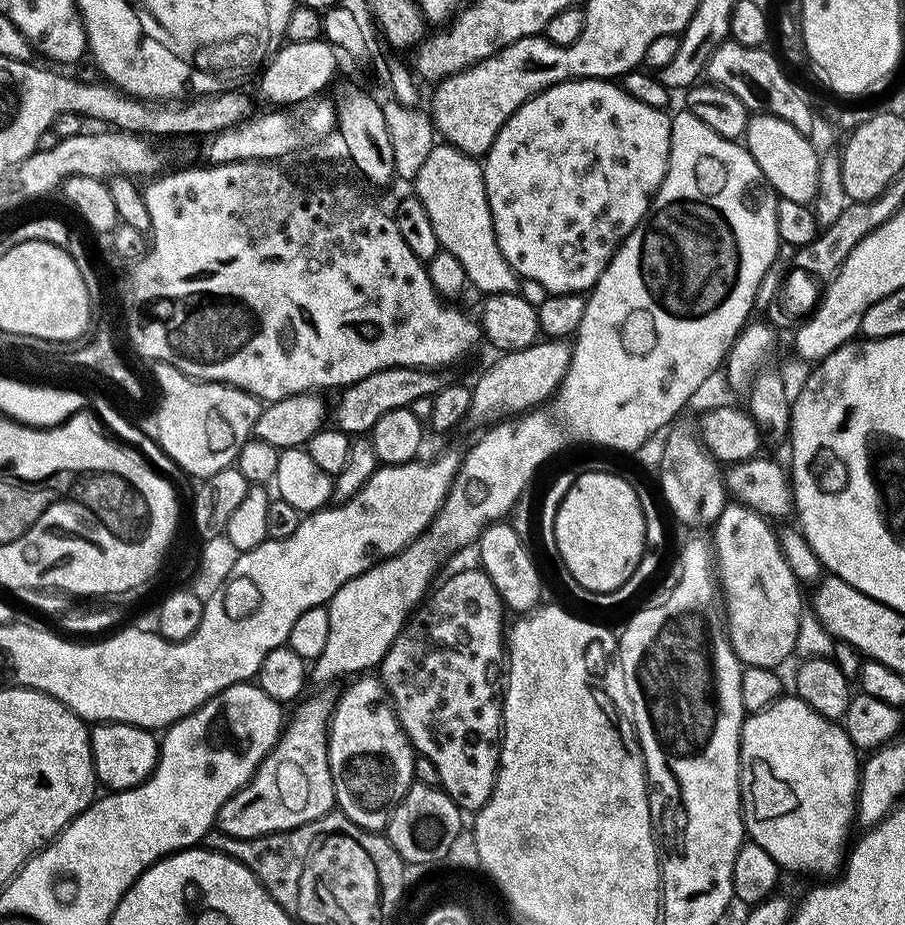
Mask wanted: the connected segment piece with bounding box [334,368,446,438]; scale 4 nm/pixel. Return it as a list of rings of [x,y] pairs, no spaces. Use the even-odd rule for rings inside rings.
[[[391,368],[378,374],[370,374],[370,378],[362,378],[362,382],[351,384],[339,393],[340,401],[334,404],[334,424],[342,432],[353,438],[363,437],[371,433],[388,414],[394,411],[411,409],[414,402],[422,398],[434,398],[446,387],[443,375],[423,368]],[[336,416],[336,420],[335,420]]]

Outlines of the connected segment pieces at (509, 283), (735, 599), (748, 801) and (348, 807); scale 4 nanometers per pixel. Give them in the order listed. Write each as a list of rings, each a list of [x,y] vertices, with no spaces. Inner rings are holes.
[[[440,142],[416,176],[414,195],[430,213],[430,222],[434,222],[441,249],[454,254],[454,258],[462,262],[469,285],[484,292],[485,297],[501,296],[517,291],[518,277],[498,246],[484,173],[479,159],[459,152],[447,142]]]
[[[732,502],[714,525],[714,532],[714,563],[726,601],[726,627],[740,663],[779,669],[779,664],[797,655],[799,624],[806,606],[802,585],[782,554],[777,529],[753,508]]]
[[[781,698],[775,704],[771,704],[766,711],[749,715],[744,721],[744,733],[740,739],[740,795],[744,801],[744,827],[751,843],[762,846],[762,850],[766,850],[766,854],[770,854],[770,858],[774,858],[774,862],[780,865],[785,873],[805,872],[808,876],[832,878],[845,867],[846,853],[849,851],[850,841],[853,839],[852,824],[854,828],[858,820],[856,806],[860,803],[862,756],[839,723],[822,718],[817,712],[810,710],[810,706],[806,706],[806,702],[802,702],[798,698],[788,699]]]
[[[372,678],[357,679],[355,683],[353,683],[357,684],[354,685],[344,697],[342,695],[339,697],[336,715],[330,725],[328,753],[330,754],[330,770],[332,771],[334,782],[336,783],[336,802],[339,811],[343,812],[345,816],[349,816],[355,827],[364,828],[368,832],[380,834],[387,829],[388,824],[392,820],[392,812],[394,809],[402,803],[406,798],[406,794],[412,789],[413,783],[416,780],[416,758],[418,753],[412,746],[412,739],[404,733],[404,727],[400,725],[400,720],[396,716],[396,710],[392,706],[387,688],[384,687],[379,679],[368,679]]]

